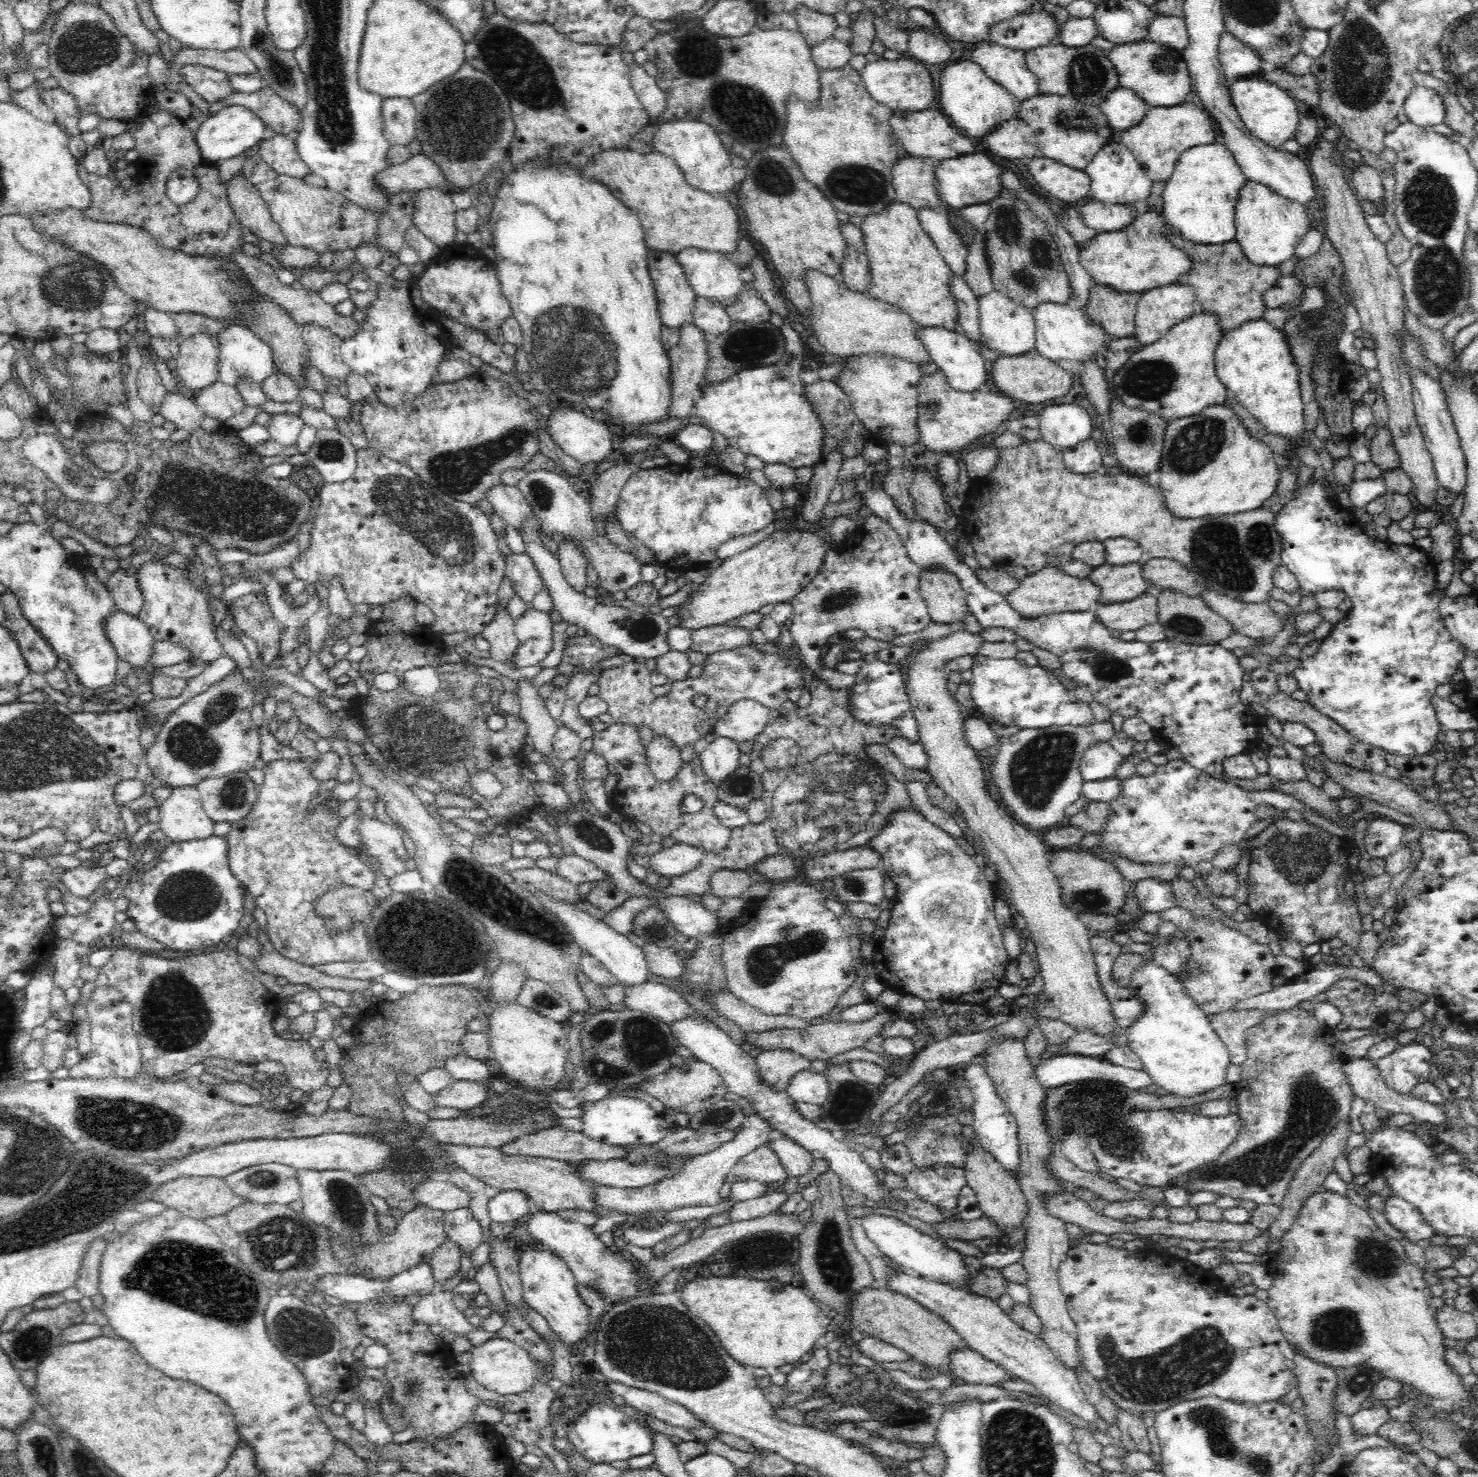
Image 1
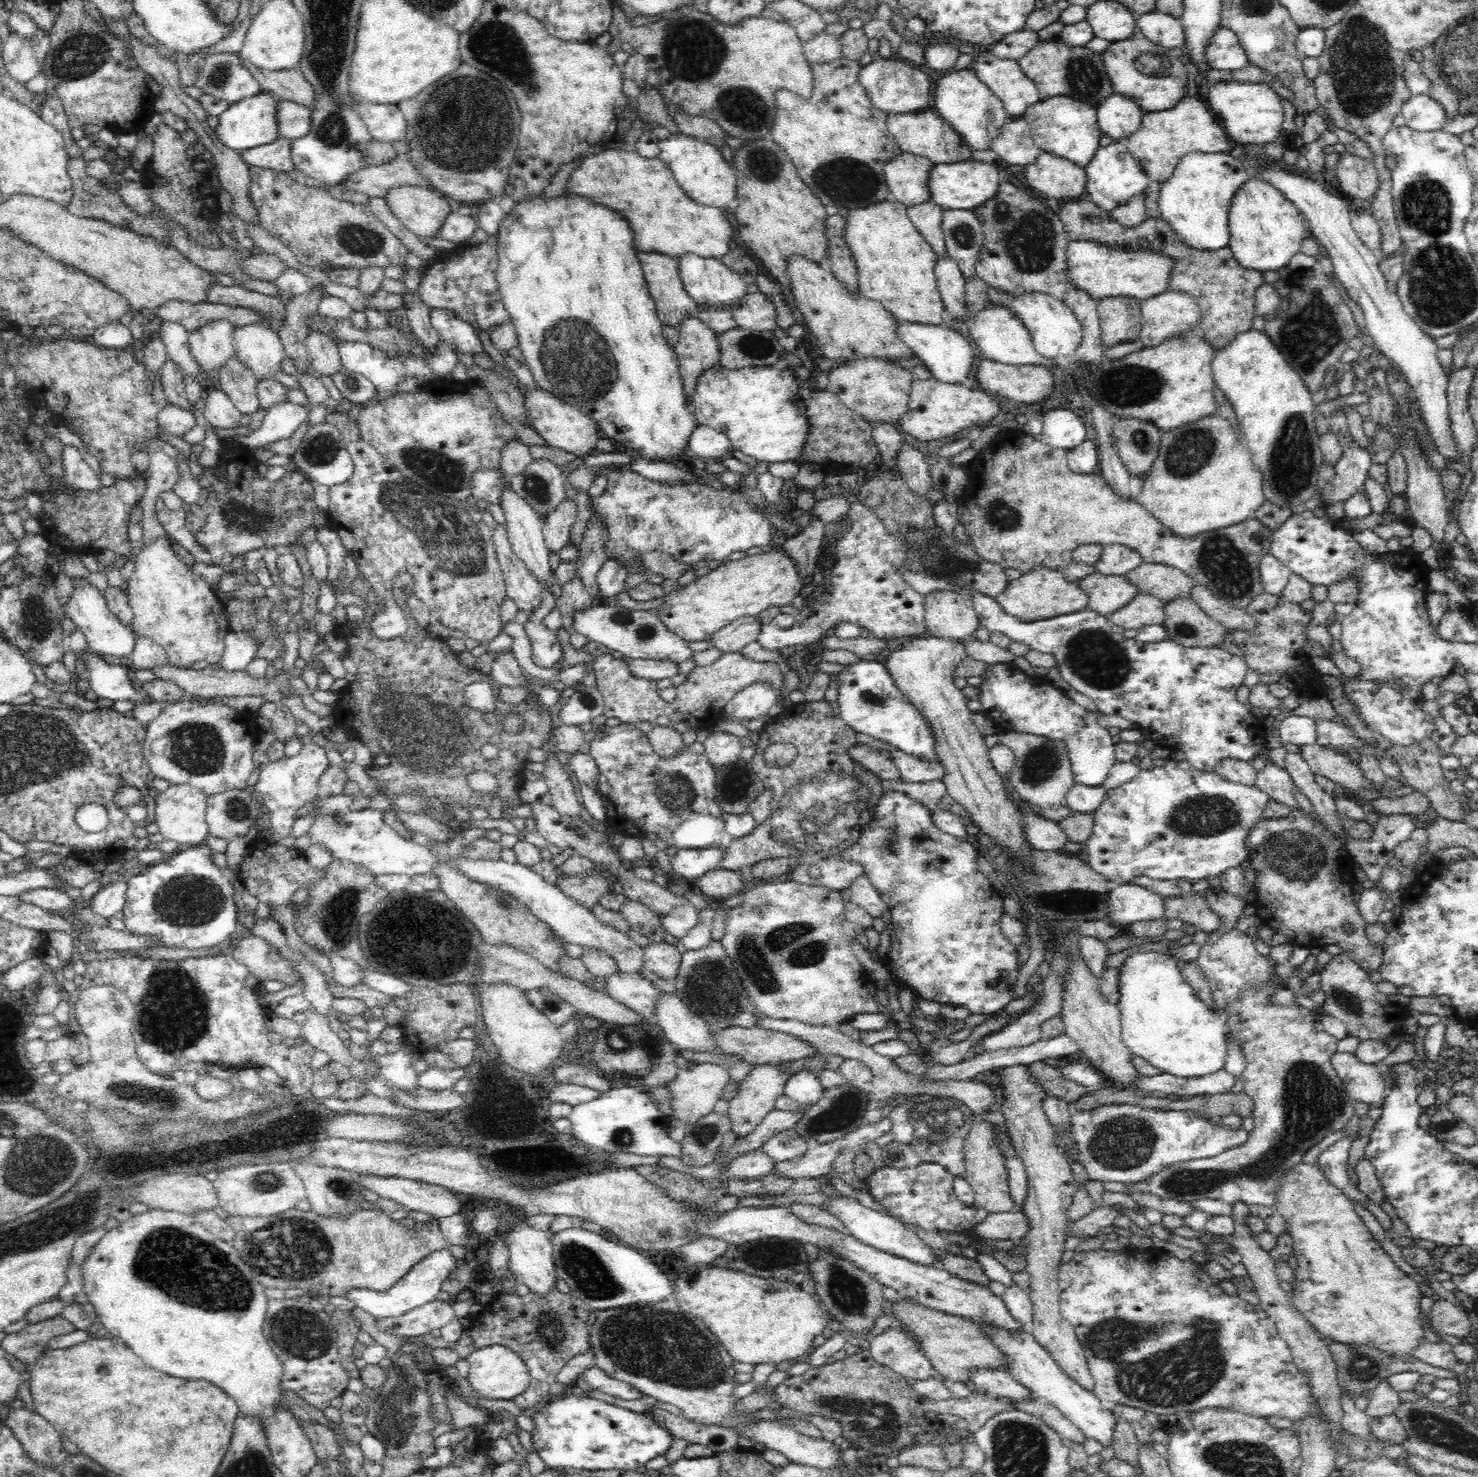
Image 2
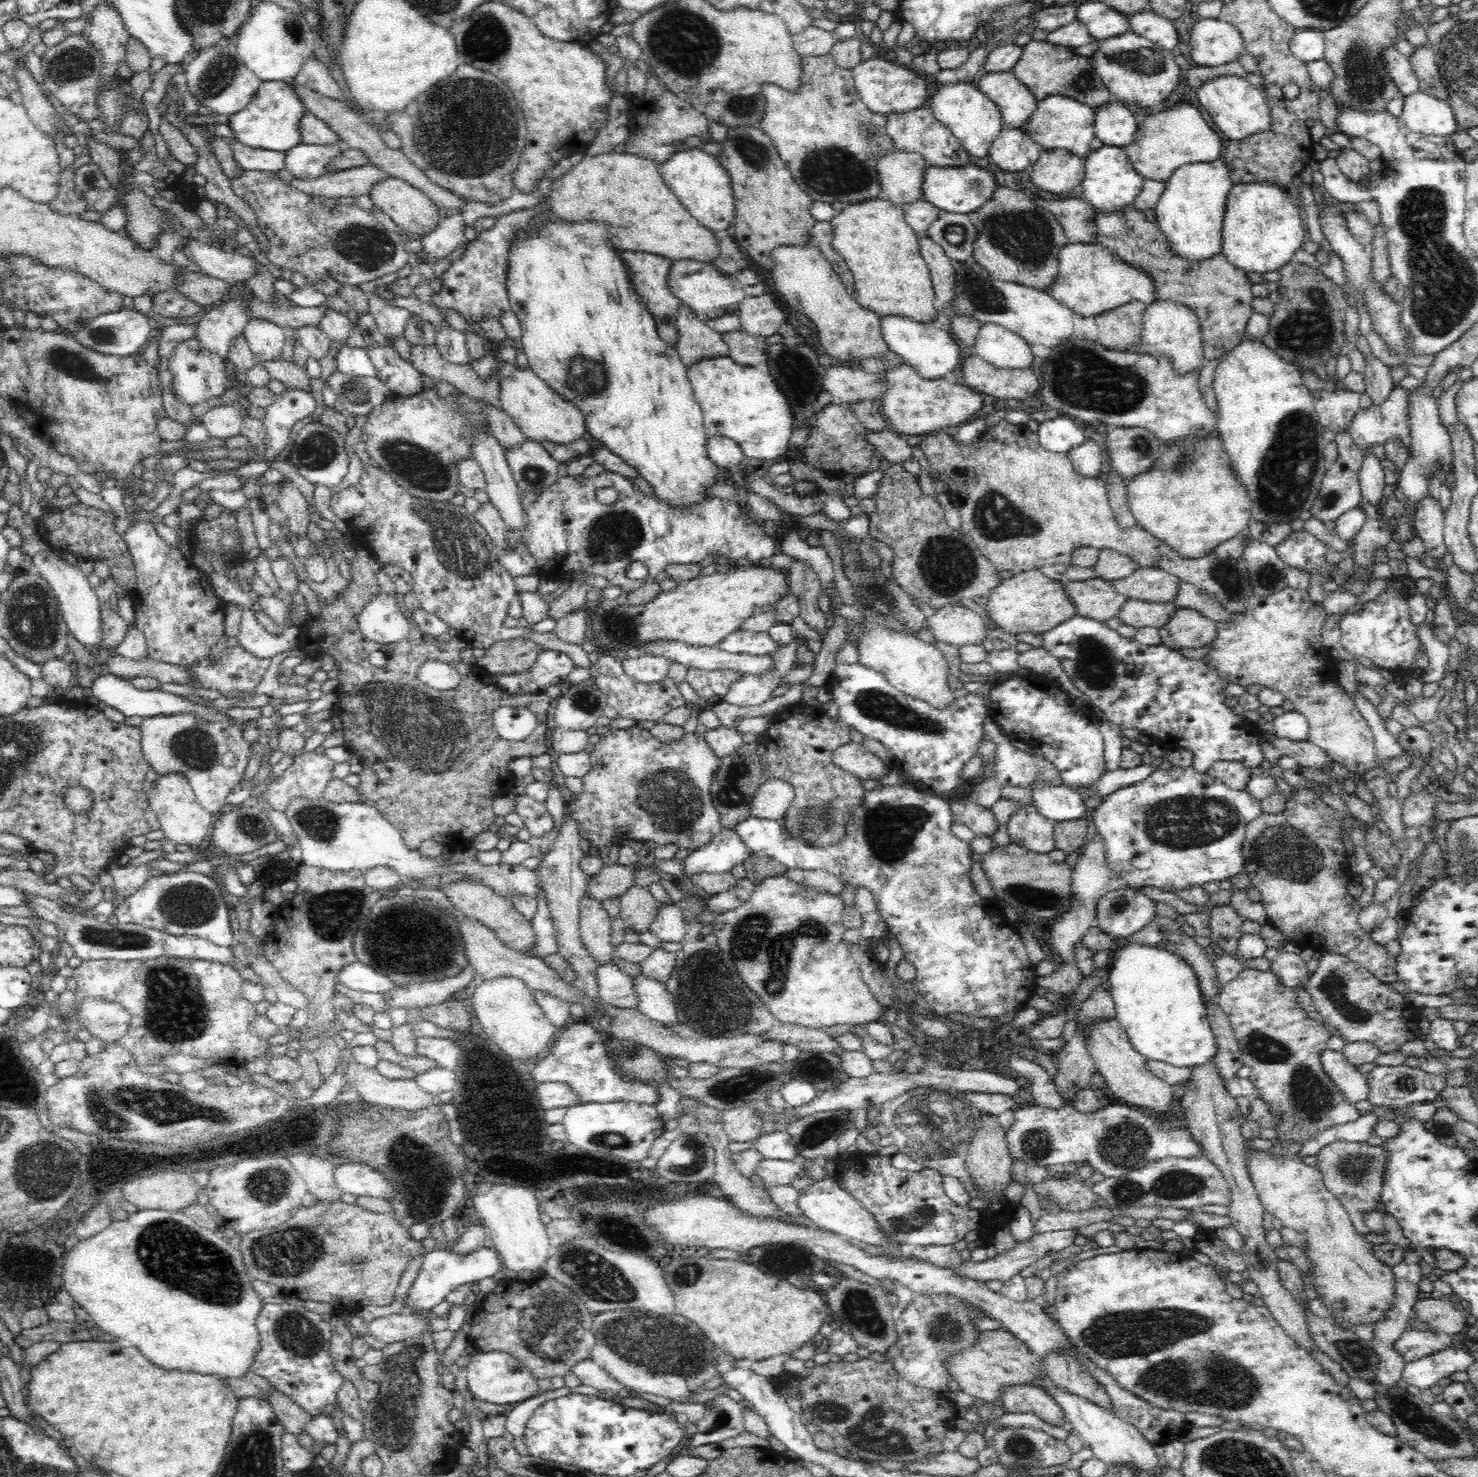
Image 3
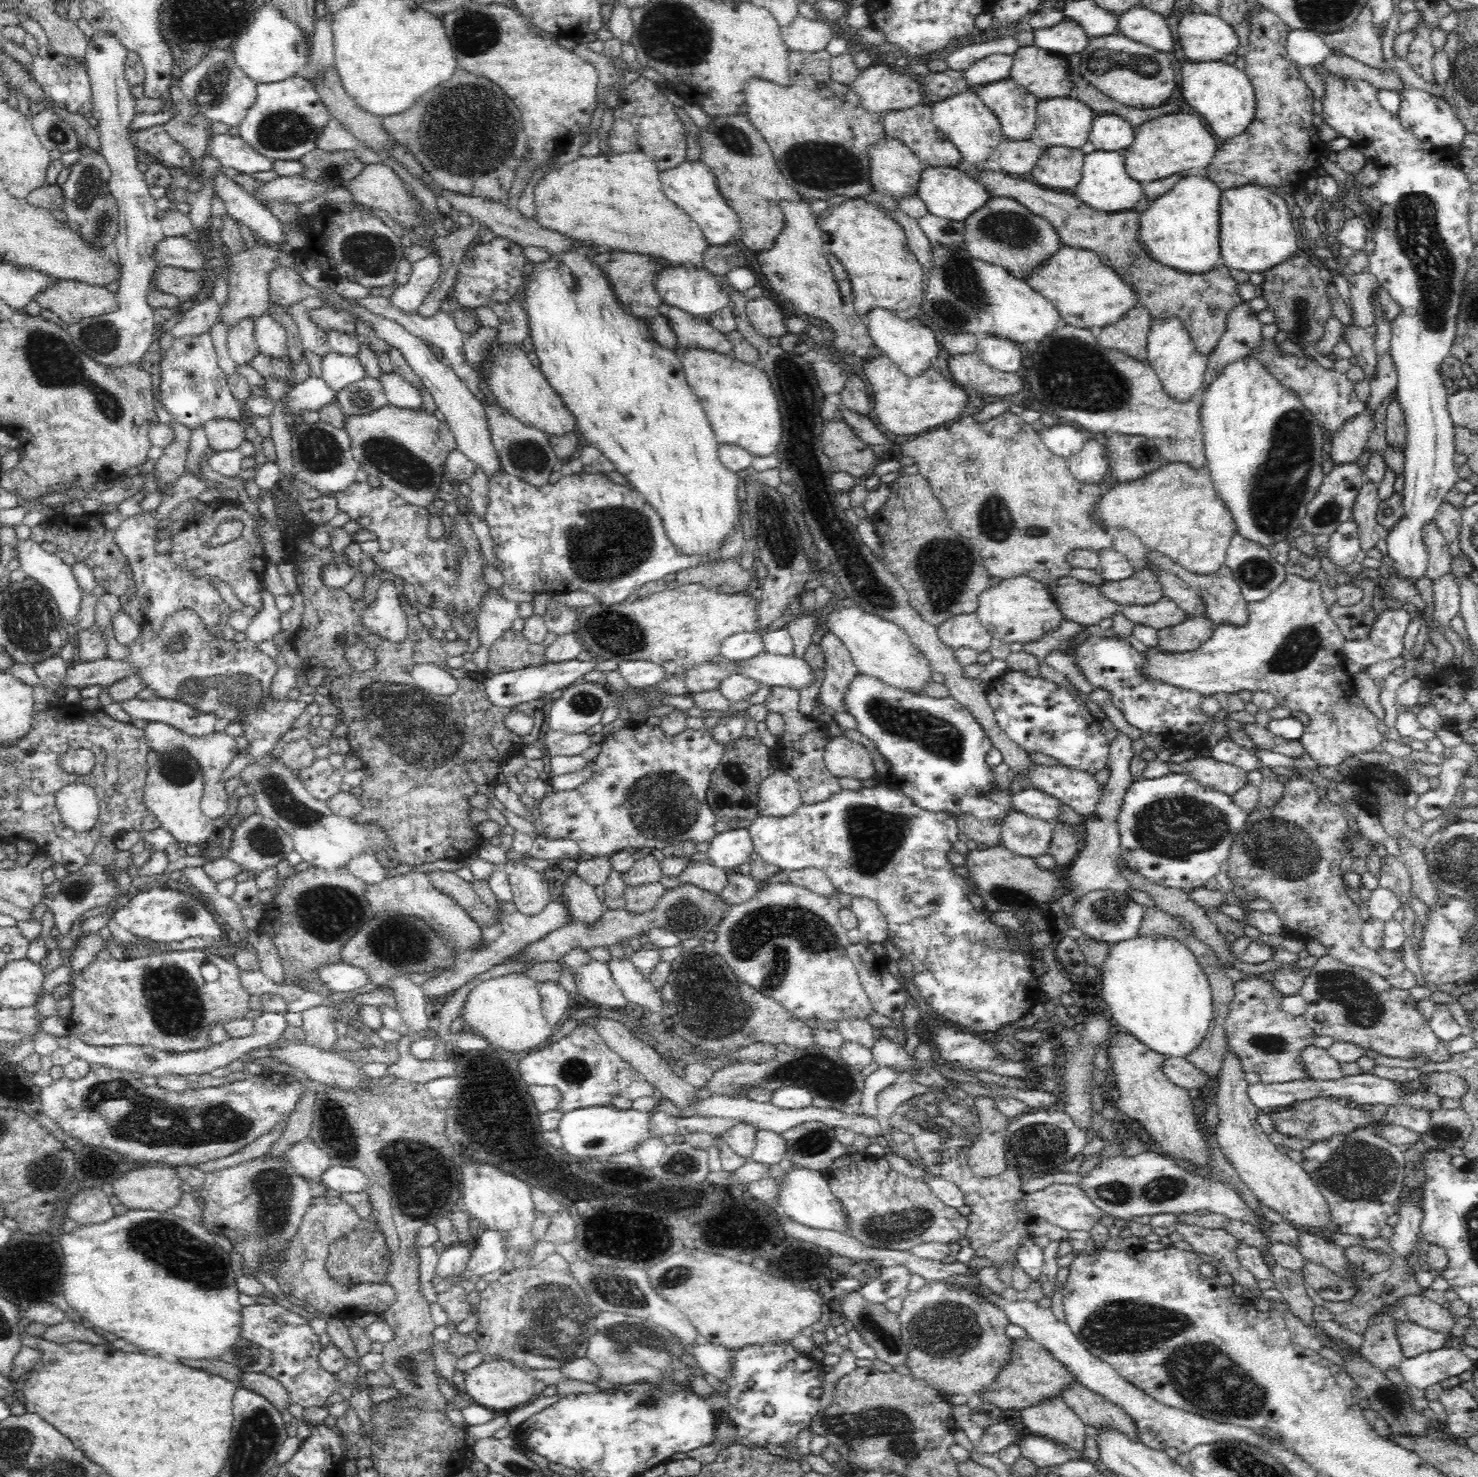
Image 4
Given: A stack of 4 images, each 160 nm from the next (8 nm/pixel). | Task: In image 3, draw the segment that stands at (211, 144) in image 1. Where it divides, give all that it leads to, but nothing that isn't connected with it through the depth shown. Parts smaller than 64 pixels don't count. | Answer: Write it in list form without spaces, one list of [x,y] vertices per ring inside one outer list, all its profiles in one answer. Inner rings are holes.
[[[286,81],[261,82],[252,100],[236,114],[227,118],[227,125],[233,130],[233,138],[257,149],[286,153],[303,142],[300,122],[308,114],[306,103],[294,83]]]

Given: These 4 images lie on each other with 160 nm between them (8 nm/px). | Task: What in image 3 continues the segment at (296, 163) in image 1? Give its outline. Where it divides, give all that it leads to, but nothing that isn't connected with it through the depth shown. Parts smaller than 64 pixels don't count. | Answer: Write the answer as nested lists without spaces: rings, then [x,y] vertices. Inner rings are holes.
[[[231,138],[230,147],[234,159],[245,171],[264,171],[276,173],[285,168],[285,153],[274,150],[257,149],[242,144],[238,139]]]

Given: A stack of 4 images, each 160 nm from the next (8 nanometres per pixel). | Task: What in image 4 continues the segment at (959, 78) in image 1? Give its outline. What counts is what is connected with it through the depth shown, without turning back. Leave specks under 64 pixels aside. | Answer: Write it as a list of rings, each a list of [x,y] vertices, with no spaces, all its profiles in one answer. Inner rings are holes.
[[[968,88],[956,96],[951,96],[937,103],[931,103],[931,117],[936,128],[948,137],[952,144],[960,151],[963,160],[976,165],[988,164],[988,157],[1002,142],[1004,135],[1001,132],[1000,121],[996,114],[980,100],[976,89]]]

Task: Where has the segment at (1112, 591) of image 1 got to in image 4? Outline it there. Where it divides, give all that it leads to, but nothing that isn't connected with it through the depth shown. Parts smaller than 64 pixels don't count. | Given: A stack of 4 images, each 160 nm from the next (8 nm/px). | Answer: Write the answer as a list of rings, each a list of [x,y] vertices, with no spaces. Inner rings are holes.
[[[1070,576],[1059,578],[1049,583],[1048,590],[1052,593],[1053,602],[1060,611],[1060,616],[1064,617],[1064,620],[1069,620],[1084,626],[1098,624],[1102,618],[1110,618],[1119,609],[1118,604],[1101,596],[1100,585],[1080,582]]]

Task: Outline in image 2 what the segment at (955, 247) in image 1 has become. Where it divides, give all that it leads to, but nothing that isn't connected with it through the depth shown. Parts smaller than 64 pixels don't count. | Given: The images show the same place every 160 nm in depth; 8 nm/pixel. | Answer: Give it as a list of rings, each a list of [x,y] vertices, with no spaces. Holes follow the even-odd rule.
[[[933,201],[907,208],[907,214],[916,229],[930,243],[937,257],[949,257],[946,249],[946,240],[942,231],[942,206]]]

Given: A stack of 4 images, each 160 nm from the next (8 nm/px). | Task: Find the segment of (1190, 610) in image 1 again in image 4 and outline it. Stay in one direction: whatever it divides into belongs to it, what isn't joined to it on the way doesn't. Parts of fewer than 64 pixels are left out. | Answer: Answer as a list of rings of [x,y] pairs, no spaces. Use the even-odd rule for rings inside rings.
[[[1187,615],[1187,620],[1179,625],[1160,629],[1158,645],[1170,653],[1182,653],[1196,650],[1203,645],[1214,632],[1208,617]]]

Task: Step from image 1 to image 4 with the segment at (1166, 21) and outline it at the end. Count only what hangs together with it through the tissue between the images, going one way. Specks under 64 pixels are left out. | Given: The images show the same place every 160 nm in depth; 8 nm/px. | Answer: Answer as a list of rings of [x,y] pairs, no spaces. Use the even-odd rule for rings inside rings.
[[[1142,6],[1132,7],[1118,16],[1117,32],[1130,41],[1151,46],[1160,52],[1170,52],[1174,46],[1174,36],[1166,17]]]

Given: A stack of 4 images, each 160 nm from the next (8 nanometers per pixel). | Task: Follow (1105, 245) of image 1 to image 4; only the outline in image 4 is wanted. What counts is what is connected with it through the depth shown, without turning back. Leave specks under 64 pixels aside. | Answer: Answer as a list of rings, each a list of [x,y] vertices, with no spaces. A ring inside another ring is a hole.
[[[1061,246],[1056,254],[1025,276],[1025,280],[1046,301],[1052,302],[1065,325],[1075,328],[1106,329],[1120,323],[1136,306],[1135,294],[1128,284],[1124,284],[1096,253],[1086,249]]]

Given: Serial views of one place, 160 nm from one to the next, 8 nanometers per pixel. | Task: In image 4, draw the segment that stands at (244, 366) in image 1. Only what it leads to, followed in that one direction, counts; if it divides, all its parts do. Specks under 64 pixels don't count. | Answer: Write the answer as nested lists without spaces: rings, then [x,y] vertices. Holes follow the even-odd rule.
[[[271,315],[259,316],[254,322],[254,340],[261,356],[281,358],[288,355],[287,333]]]

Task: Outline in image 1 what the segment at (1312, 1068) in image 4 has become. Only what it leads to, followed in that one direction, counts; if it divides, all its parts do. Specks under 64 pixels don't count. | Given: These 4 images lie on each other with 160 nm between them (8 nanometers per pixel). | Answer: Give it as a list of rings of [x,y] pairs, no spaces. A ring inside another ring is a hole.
[[[1346,1058],[1343,1062],[1340,1062],[1340,1068],[1344,1071],[1344,1076],[1348,1077],[1350,1087],[1354,1096],[1368,1100],[1368,1102],[1374,1102],[1376,1108],[1385,1108],[1390,1114],[1398,1114],[1403,1112],[1404,1114],[1411,1114],[1415,1120],[1421,1122],[1430,1122],[1432,1125],[1438,1126],[1438,1124],[1444,1124],[1448,1120],[1446,1111],[1442,1109],[1441,1104],[1432,1104],[1423,1100],[1420,1100],[1412,1093],[1406,1096],[1397,1093],[1392,1090],[1386,1084],[1380,1069],[1375,1065],[1373,1061],[1368,1058]]]

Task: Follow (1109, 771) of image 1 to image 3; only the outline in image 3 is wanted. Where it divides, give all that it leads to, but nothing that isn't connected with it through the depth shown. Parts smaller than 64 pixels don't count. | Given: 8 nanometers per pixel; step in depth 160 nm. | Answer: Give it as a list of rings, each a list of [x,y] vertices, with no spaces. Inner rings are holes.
[[[1041,673],[1008,678],[1006,682],[996,682],[990,690],[990,717],[1002,727],[1002,732],[1010,740],[1018,740],[1028,746],[1036,746],[1046,761],[1059,770],[1059,774],[1068,786],[1082,787],[1093,783],[1106,772],[1104,762],[1104,740],[1096,726],[1090,722],[1091,708],[1079,700],[1071,698],[1063,691],[1056,680],[1048,680]]]

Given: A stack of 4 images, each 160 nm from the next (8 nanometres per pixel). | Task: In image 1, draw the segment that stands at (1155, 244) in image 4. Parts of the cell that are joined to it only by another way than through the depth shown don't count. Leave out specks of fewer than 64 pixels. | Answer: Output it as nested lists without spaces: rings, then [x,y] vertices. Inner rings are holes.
[[[1225,144],[1195,146],[1178,159],[1172,176],[1165,181],[1163,214],[1185,240],[1198,245],[1219,245],[1235,241],[1235,210],[1247,178]]]

